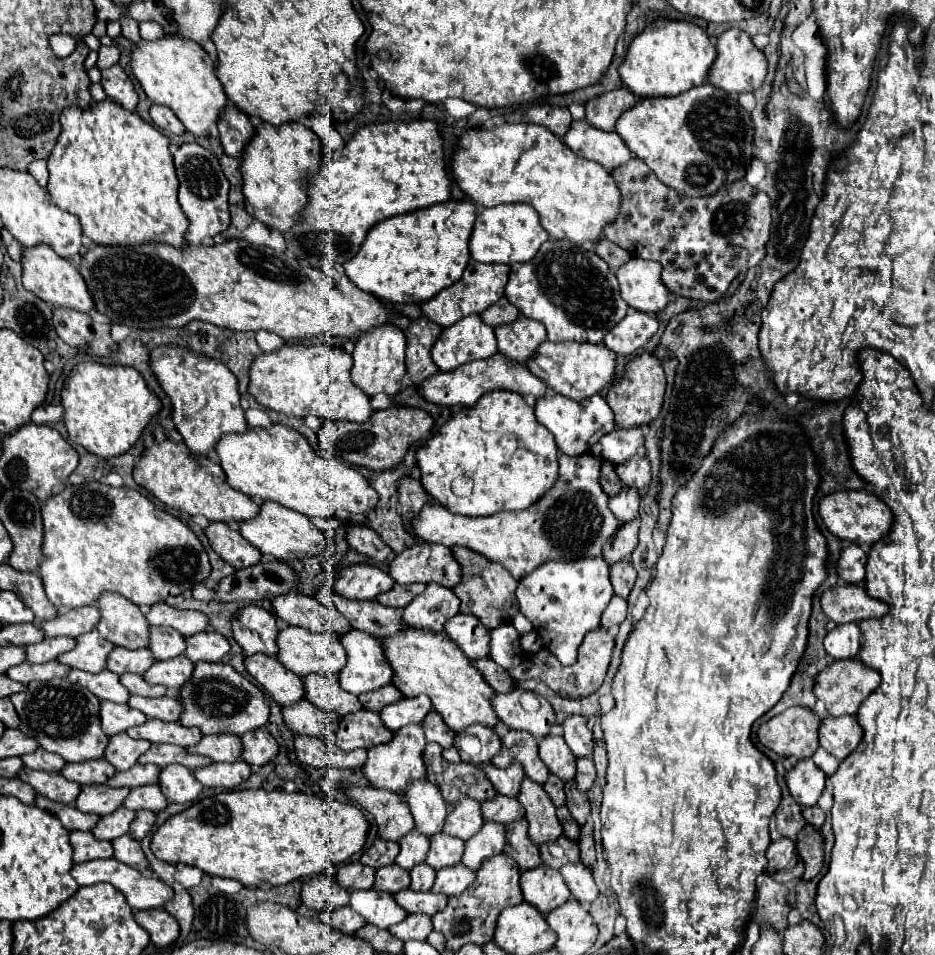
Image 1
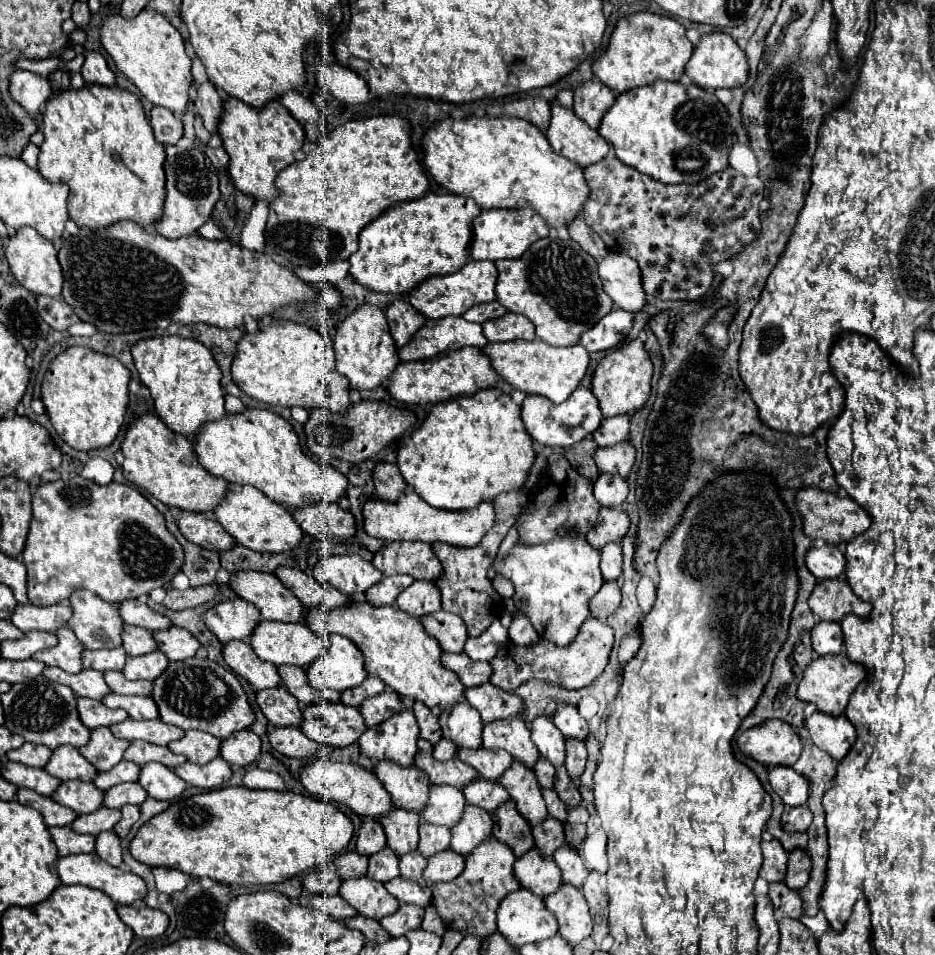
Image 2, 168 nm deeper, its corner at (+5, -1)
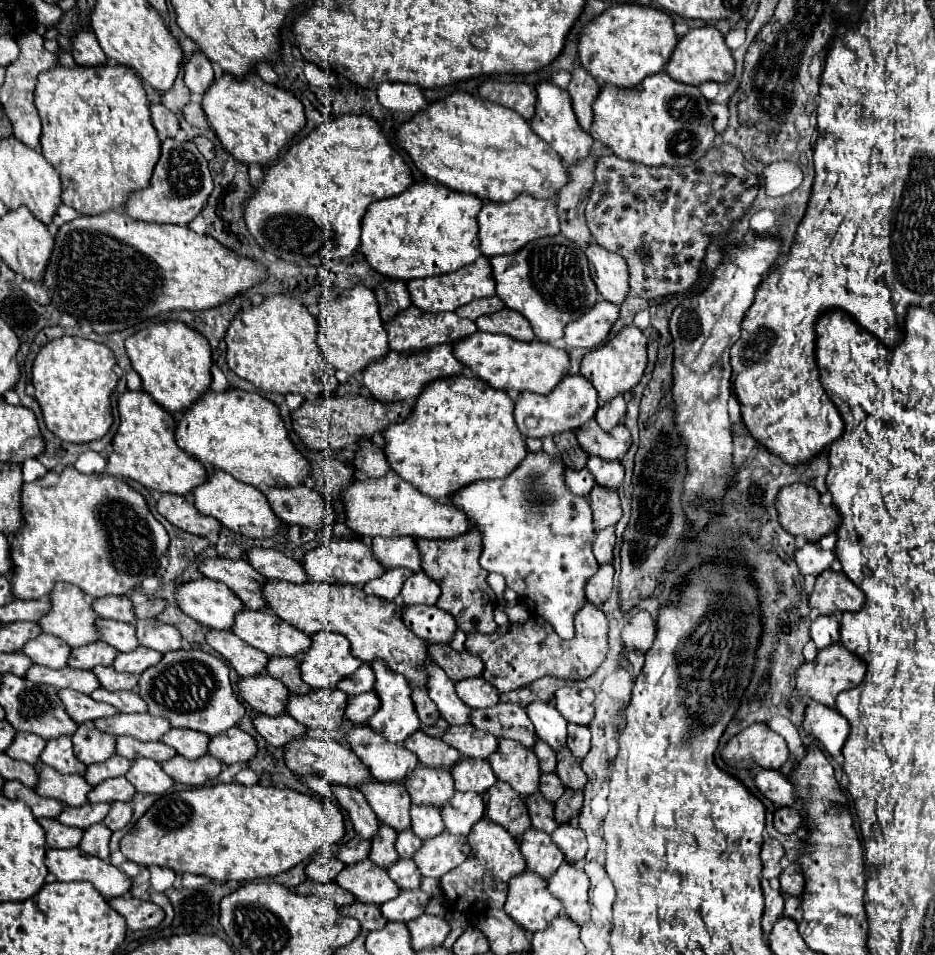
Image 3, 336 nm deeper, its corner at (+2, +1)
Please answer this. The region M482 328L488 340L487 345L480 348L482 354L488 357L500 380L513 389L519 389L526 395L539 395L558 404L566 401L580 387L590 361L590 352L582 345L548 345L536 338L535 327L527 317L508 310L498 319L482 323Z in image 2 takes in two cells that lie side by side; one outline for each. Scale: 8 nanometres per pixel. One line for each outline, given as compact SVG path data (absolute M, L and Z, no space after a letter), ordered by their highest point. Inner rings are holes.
M509 312L498 319L490 319L482 323L483 333L490 343L507 341L536 340L535 327L524 315Z
M538 339L504 343L487 342L487 345L480 350L488 357L492 369L495 369L504 383L526 395L539 395L556 404L566 401L571 393L580 387L590 361L590 352L587 352L582 345L554 346Z

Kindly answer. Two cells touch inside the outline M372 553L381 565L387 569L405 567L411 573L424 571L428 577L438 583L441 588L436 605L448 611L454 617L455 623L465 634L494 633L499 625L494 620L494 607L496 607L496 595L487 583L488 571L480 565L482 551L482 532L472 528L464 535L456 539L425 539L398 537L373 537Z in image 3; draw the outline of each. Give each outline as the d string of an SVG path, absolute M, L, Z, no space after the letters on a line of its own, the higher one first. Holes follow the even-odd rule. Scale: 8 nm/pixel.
M472 528L456 539L425 539L417 538L419 551L422 555L422 568L441 588L436 605L448 611L454 617L455 623L465 634L494 633L499 625L494 620L496 595L487 583L488 571L480 565L482 551L482 532Z
M373 537L372 553L381 565L387 569L405 567L411 573L423 571L422 555L419 551L417 538L398 537Z

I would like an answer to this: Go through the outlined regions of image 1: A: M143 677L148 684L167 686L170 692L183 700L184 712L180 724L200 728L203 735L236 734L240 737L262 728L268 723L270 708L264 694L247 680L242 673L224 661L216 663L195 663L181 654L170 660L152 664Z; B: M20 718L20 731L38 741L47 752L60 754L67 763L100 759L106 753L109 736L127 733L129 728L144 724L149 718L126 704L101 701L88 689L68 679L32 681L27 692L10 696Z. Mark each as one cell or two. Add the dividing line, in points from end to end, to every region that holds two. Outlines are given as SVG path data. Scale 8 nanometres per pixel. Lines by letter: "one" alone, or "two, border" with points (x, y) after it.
A: two, border (195, 663), (193, 674), (178, 693)
B: two, border (100, 700), (100, 723), (103, 731), (108, 736)

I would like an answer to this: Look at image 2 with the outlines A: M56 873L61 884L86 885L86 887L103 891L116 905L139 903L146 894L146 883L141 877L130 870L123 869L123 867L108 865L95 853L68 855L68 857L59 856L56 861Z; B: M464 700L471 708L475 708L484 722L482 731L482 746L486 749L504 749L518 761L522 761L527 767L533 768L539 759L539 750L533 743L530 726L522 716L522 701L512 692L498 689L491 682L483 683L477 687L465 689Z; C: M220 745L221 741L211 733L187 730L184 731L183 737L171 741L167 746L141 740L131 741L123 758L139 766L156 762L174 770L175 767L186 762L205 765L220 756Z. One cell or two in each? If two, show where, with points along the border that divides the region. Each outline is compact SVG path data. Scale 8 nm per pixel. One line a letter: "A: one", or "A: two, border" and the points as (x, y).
A: one
B: two, border (521, 716), (504, 716), (484, 724)
C: two, border (165, 746), (173, 752), (182, 754), (188, 761)

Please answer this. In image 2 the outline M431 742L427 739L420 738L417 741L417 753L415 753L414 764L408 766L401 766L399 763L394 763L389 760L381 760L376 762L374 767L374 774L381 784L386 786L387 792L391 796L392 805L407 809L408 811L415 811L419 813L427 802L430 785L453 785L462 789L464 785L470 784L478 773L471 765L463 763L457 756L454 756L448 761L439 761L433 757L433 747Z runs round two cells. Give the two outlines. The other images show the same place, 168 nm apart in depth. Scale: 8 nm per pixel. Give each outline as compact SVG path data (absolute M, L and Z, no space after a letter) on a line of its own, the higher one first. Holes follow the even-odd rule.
M420 738L417 741L417 753L415 753L414 765L427 773L428 781L433 785L453 785L462 789L464 785L470 784L478 773L471 765L463 763L457 756L448 761L439 761L433 757L433 747L427 739Z
M389 760L376 762L374 774L386 786L392 805L419 813L427 802L429 786L427 773L417 765L401 766Z

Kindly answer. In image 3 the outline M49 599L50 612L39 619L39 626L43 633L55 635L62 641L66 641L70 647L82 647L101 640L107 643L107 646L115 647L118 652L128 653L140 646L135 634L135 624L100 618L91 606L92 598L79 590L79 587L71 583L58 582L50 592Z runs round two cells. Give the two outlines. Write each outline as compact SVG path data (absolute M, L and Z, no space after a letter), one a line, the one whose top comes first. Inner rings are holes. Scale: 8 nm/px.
M58 582L50 592L49 599L51 602L50 612L39 619L39 626L43 633L55 635L62 641L66 641L72 648L101 640L95 626L98 619L101 619L100 615L95 614L94 608L91 606L92 598L87 596L84 591L79 590L79 587L71 583Z
M101 618L95 626L101 641L107 643L107 646L115 647L118 652L128 653L140 646L135 624Z

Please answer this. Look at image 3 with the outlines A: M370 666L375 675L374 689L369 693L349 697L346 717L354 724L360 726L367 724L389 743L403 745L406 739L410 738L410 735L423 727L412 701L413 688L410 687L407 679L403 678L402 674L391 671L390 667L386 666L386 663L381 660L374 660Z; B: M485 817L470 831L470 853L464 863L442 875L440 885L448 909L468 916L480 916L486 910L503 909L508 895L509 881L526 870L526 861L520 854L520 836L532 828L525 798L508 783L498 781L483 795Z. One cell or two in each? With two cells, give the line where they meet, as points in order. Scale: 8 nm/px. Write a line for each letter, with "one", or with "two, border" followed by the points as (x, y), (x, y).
A: two, border (373, 689), (380, 704), (367, 720), (367, 723)
B: two, border (485, 817), (489, 817), (497, 824), (503, 826), (518, 840)

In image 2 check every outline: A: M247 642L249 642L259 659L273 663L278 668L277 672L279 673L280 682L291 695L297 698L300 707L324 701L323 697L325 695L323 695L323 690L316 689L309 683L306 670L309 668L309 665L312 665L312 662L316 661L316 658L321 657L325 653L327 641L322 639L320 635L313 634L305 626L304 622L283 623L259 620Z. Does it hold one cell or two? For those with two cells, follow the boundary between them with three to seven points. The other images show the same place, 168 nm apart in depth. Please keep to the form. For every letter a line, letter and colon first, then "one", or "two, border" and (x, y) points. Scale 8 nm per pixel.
A: two, border (277, 667), (283, 664), (294, 664), (306, 669)

